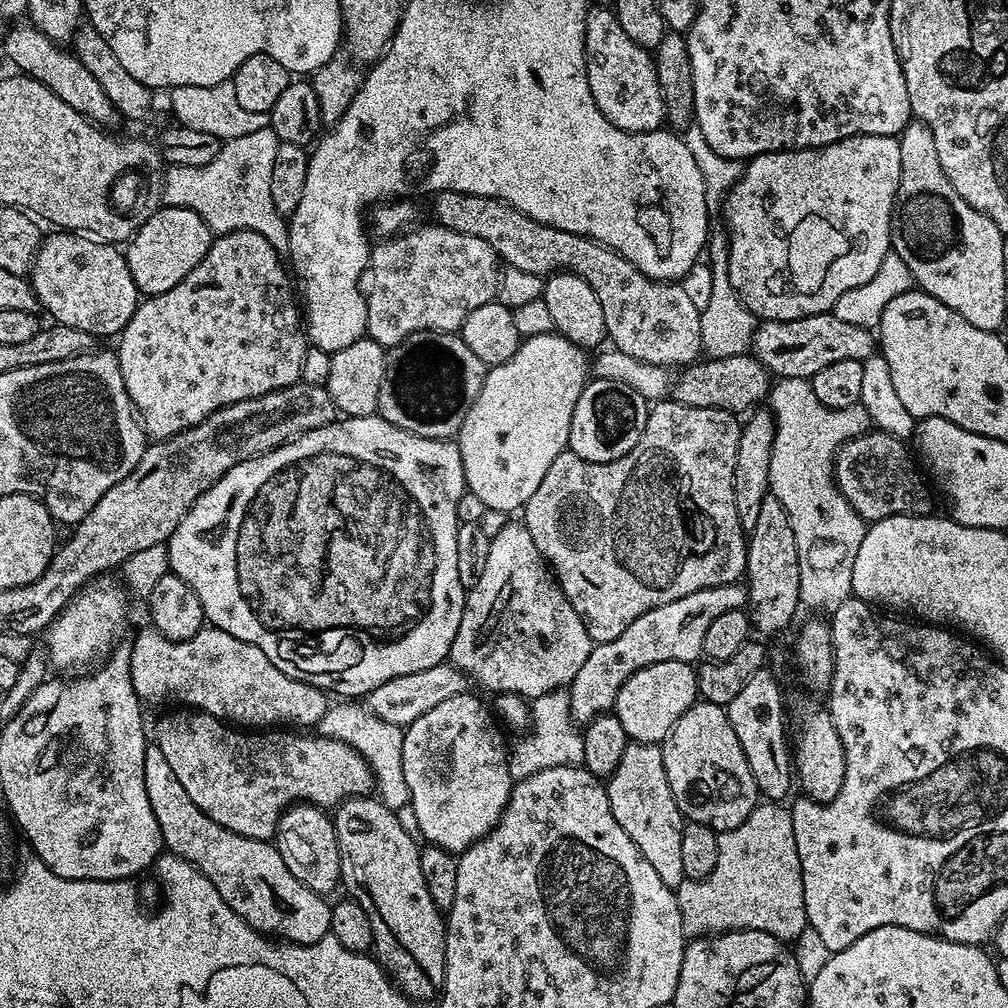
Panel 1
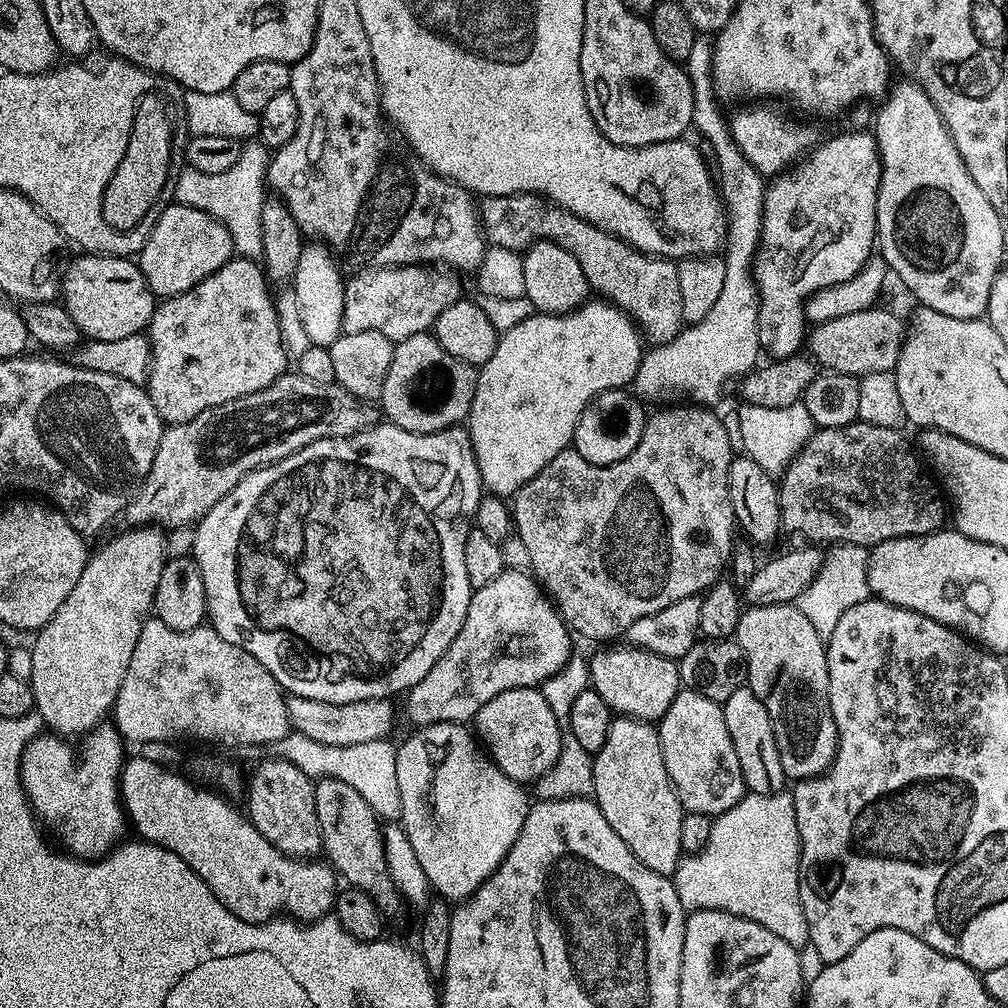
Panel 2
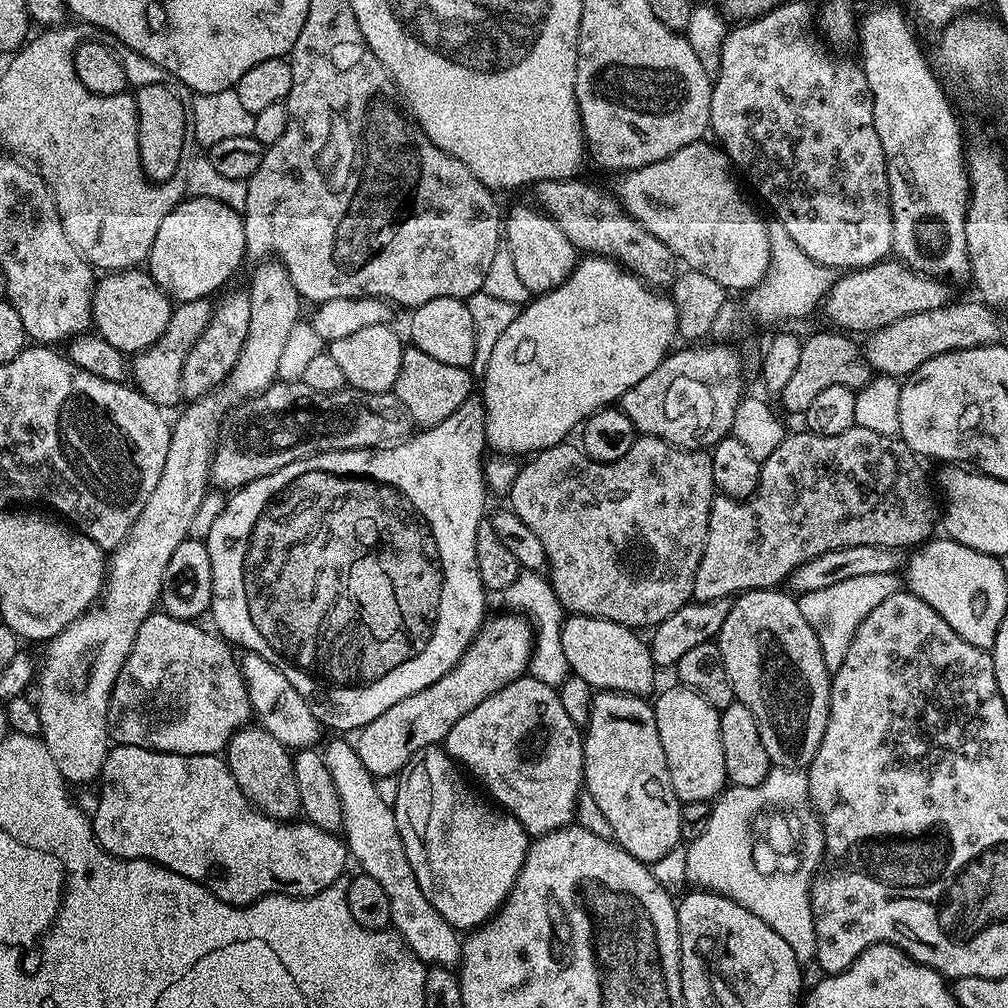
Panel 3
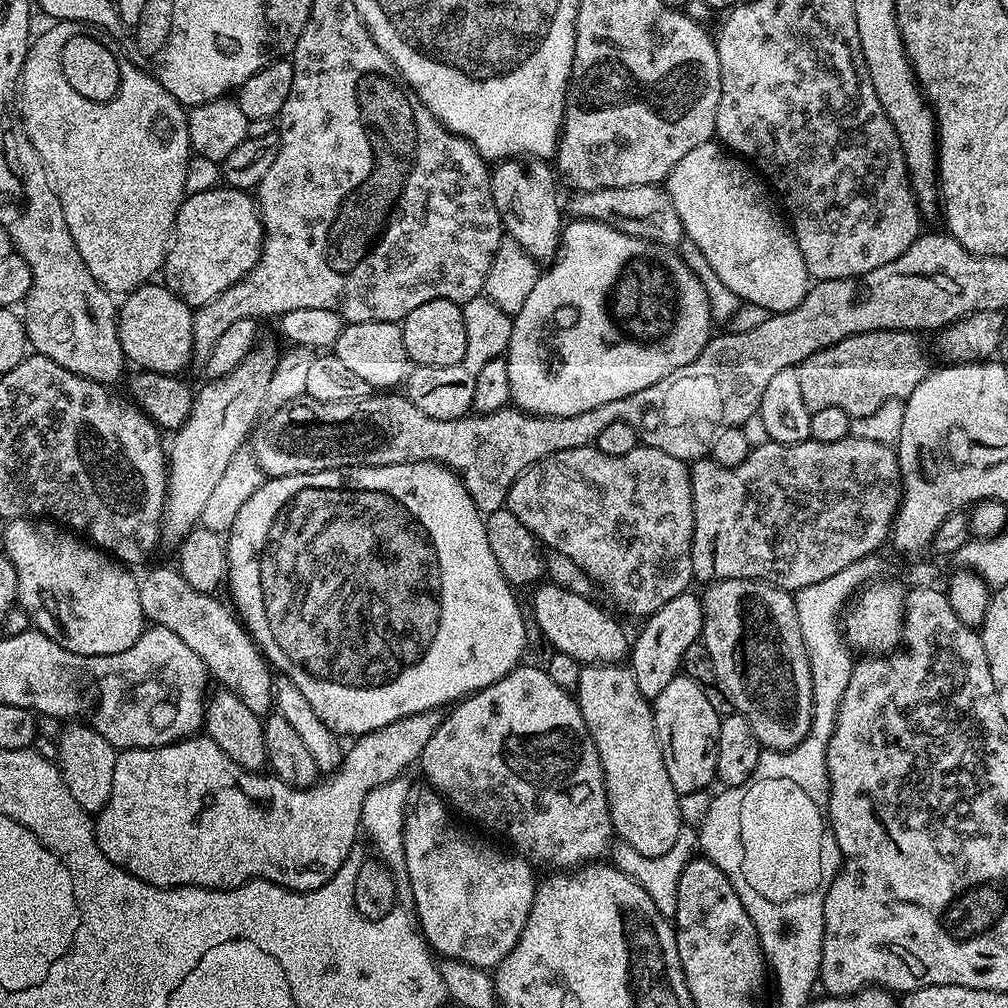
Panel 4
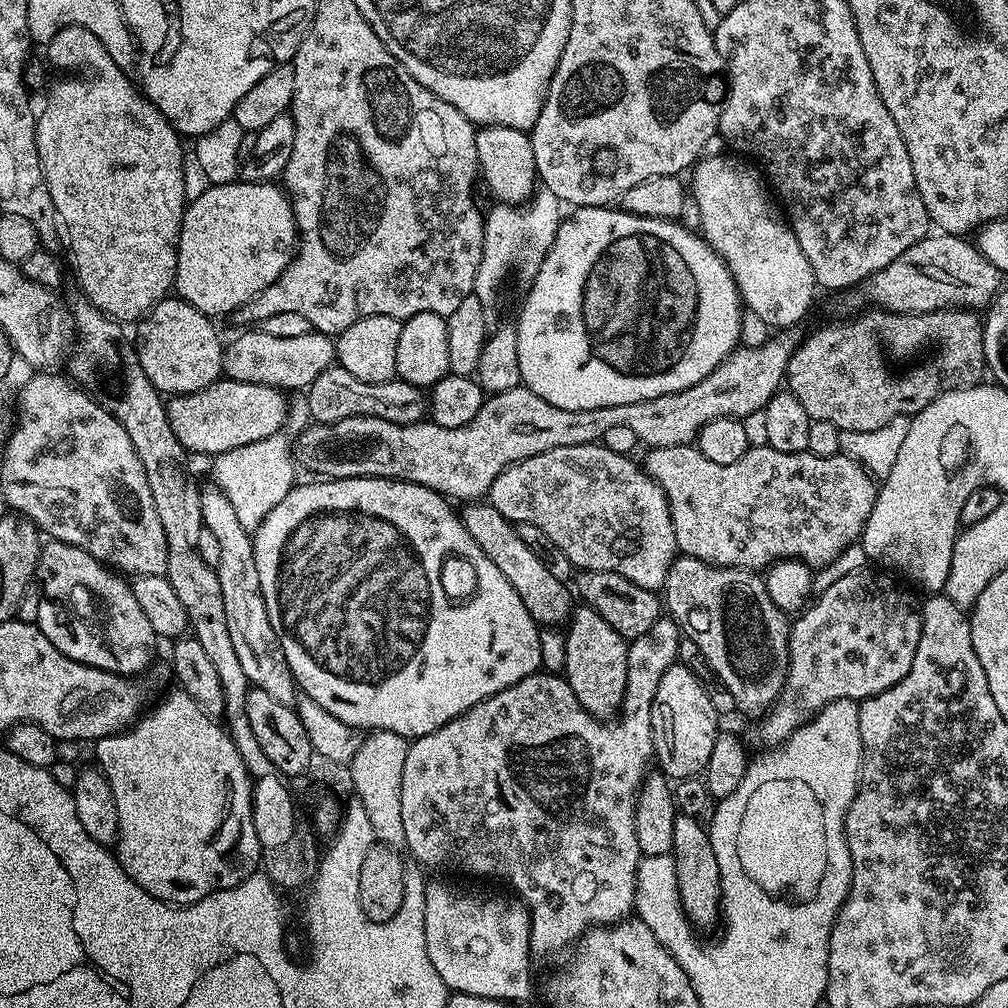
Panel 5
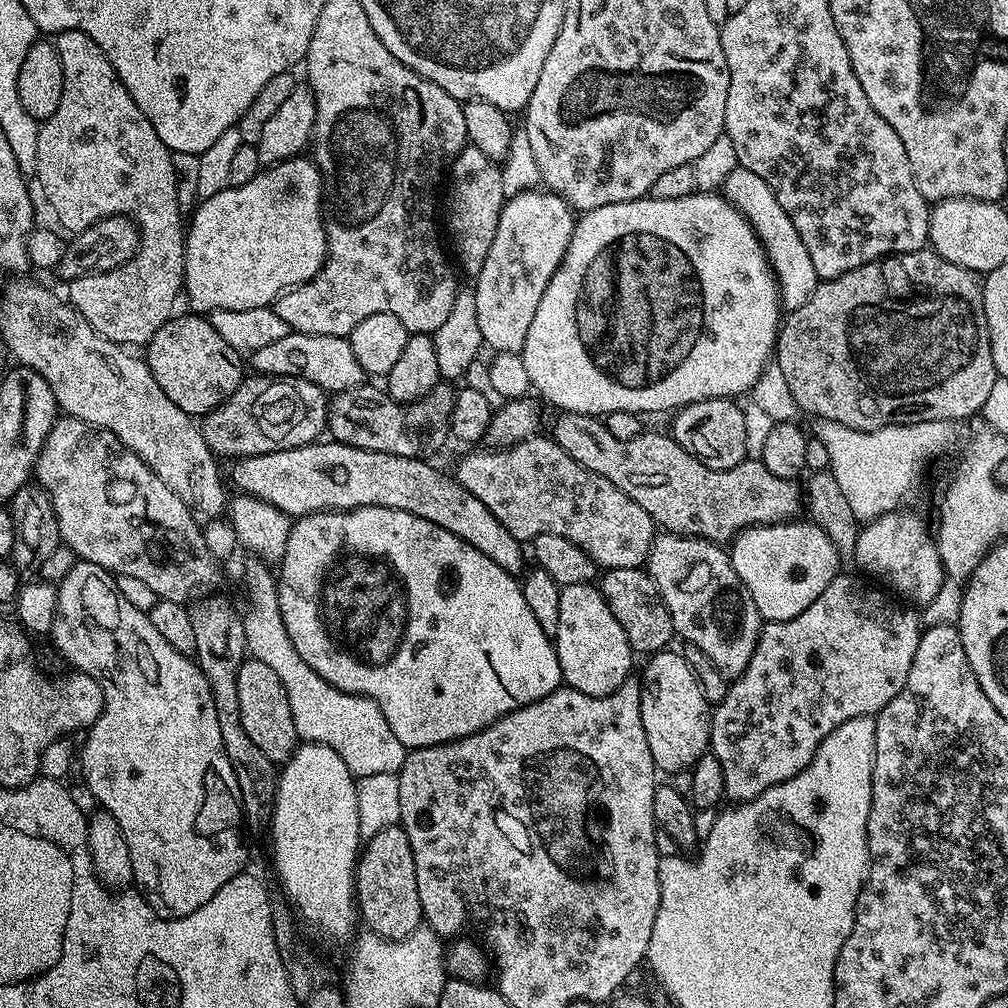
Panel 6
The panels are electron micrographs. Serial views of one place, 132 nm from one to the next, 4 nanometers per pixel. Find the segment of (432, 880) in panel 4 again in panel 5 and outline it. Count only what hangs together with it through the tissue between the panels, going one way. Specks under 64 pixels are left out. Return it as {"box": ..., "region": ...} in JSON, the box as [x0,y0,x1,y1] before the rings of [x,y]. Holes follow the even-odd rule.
{"box":[422,884,534,1002],"region":[[[452,884],[423,885],[422,891],[424,949],[442,982],[453,993],[524,1002],[524,988],[534,988],[534,960],[528,951],[532,923],[523,900],[463,892]]]}

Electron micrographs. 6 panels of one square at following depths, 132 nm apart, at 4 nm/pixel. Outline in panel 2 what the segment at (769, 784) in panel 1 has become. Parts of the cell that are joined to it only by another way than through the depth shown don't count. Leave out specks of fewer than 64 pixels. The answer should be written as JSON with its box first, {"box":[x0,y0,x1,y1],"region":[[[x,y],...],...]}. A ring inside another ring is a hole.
{"box":[722,686,786,796],"region":[[[746,686],[734,690],[722,705],[726,718],[726,730],[730,730],[730,742],[734,742],[734,754],[738,754],[738,766],[742,766],[745,789],[758,796],[769,796],[786,788],[786,777],[780,765],[778,746],[774,742],[774,730],[770,714],[766,714],[764,701]]]}

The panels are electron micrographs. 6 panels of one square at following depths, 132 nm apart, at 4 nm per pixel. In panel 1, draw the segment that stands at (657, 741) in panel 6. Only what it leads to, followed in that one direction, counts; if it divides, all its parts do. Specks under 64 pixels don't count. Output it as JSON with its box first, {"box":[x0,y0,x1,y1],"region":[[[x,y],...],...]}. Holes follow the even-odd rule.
{"box":[662,700,758,834],"region":[[[709,700],[692,704],[662,741],[662,766],[666,770],[666,782],[670,782],[670,794],[678,802],[685,821],[710,826],[719,834],[742,826],[756,809],[758,793],[754,774],[750,774],[746,754],[742,754],[725,705],[712,704]]]}

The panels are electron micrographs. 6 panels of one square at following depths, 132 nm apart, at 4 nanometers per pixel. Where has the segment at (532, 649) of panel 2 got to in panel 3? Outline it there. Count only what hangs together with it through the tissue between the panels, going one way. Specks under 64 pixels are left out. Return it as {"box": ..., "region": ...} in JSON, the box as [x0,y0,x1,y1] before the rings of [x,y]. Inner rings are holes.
{"box":[354,614,534,778],"region":[[[519,614],[504,615],[508,616],[489,615],[485,619],[462,658],[438,682],[426,686],[426,690],[418,690],[418,694],[410,694],[410,698],[402,698],[402,702],[394,702],[386,714],[378,714],[374,722],[359,729],[354,747],[372,777],[392,778],[403,773],[418,750],[443,742],[458,718],[470,714],[478,702],[486,702],[490,694],[527,673],[534,629]]]}

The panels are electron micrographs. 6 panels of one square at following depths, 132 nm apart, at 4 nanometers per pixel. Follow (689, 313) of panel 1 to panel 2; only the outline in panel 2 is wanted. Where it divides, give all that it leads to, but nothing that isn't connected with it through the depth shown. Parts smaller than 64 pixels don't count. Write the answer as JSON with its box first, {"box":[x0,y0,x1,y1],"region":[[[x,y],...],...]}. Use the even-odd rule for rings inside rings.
{"box":[478,192,686,345],"region":[[[516,192],[513,196],[485,196],[479,201],[478,215],[484,239],[491,246],[523,253],[537,240],[549,240],[562,250],[570,250],[586,274],[589,289],[597,297],[621,308],[649,345],[670,342],[686,327],[682,314],[682,293],[679,289],[677,261],[663,256],[639,252],[625,240],[570,214],[534,192]]]}

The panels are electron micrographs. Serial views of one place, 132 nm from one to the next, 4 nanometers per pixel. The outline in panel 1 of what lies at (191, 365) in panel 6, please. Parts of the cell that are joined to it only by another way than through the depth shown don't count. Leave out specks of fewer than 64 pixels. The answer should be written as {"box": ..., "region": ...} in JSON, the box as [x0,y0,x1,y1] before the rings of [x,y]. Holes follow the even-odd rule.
{"box":[30,230,142,338],"region":[[[67,230],[53,233],[41,239],[30,273],[30,283],[41,309],[48,311],[51,319],[62,326],[86,330],[86,334],[97,338],[119,337],[142,299],[134,286],[134,278],[130,278],[124,252],[116,249],[119,247],[115,243],[87,234]]]}

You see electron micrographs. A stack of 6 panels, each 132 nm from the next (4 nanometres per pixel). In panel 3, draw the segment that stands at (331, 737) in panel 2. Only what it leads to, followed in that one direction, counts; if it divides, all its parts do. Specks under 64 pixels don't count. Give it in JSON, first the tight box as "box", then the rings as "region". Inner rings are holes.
{"box":[238,652,322,750],"region":[[[244,652],[239,657],[238,663],[250,698],[252,714],[259,727],[274,734],[274,738],[278,738],[278,742],[282,742],[289,750],[311,748],[321,743],[322,725],[320,721],[314,718],[302,694],[298,694],[298,690],[294,690],[294,686],[286,682],[286,674],[282,674],[282,670],[278,670],[270,662],[266,662],[266,658],[253,652]]]}

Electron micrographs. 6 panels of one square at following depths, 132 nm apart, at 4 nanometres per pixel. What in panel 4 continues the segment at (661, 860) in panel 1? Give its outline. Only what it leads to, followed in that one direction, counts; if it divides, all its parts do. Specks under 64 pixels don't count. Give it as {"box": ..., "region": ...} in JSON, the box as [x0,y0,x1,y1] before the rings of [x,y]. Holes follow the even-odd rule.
{"box":[574,662,682,856],"region":[[[603,662],[581,667],[574,699],[600,755],[613,833],[643,856],[664,856],[673,851],[679,845],[676,843],[679,842],[682,831],[678,814],[680,797],[674,786],[670,786],[670,774],[666,774],[666,766],[662,762],[662,750],[652,721],[652,704],[638,690],[631,667]]]}

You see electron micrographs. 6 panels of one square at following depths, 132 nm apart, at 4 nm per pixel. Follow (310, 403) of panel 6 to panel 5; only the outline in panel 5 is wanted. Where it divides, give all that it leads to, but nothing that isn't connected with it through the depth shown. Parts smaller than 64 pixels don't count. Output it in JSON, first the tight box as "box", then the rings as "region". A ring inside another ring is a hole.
{"box":[167,378,290,458],"region":[[[221,378],[202,390],[185,396],[174,396],[167,401],[170,430],[174,430],[174,438],[178,438],[178,442],[182,442],[182,446],[189,453],[209,452],[209,457],[215,458],[221,452],[229,452],[259,440],[273,439],[279,433],[276,431],[283,426],[284,420],[286,424],[290,416],[290,400],[284,396],[287,395],[281,389],[271,388],[265,384]]]}

